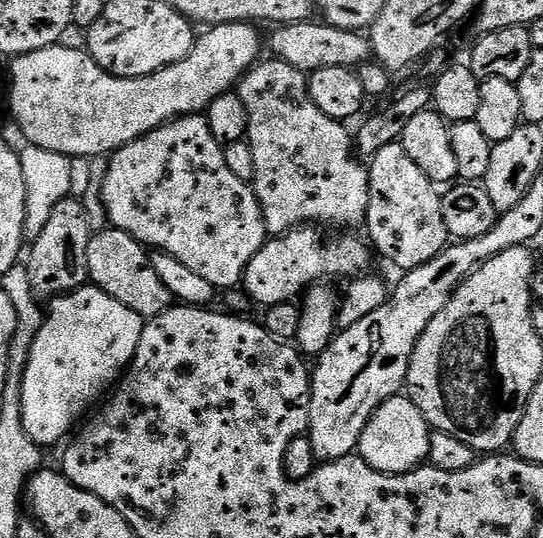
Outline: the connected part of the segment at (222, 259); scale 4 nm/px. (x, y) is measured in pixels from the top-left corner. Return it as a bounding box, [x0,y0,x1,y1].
[101,116,269,291]

